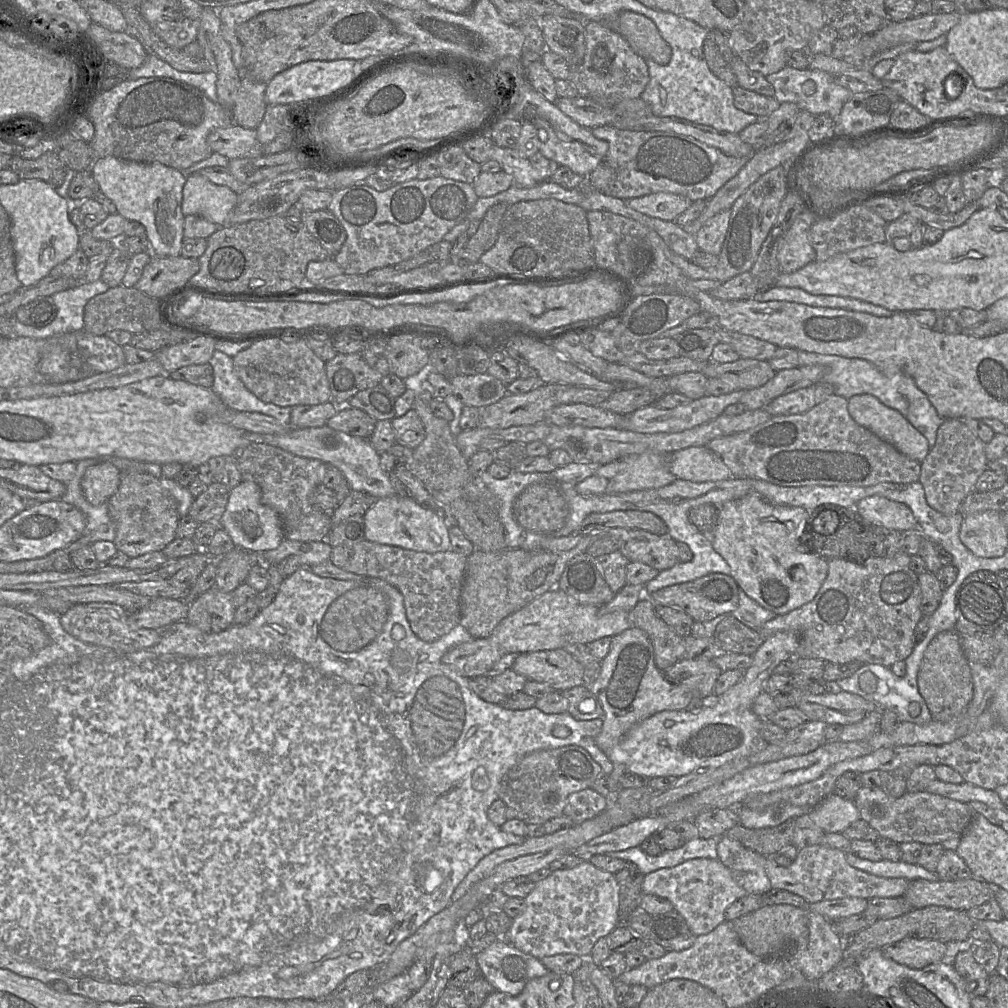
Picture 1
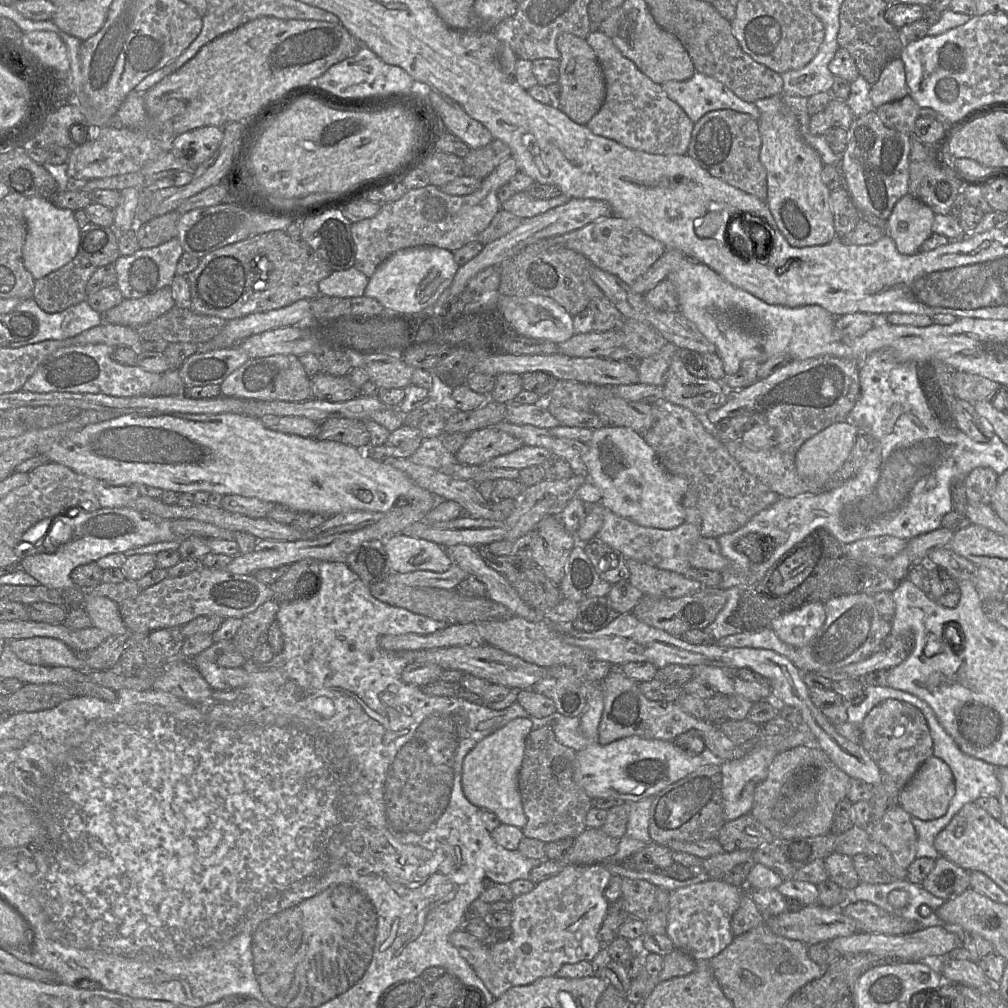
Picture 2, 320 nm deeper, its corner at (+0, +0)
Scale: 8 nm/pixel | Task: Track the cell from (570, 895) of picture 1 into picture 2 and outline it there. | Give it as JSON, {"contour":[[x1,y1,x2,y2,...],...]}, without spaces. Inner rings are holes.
{"contour":[[603,863,570,864,557,875,536,884,530,892,512,900,511,938,489,945,486,960,480,966,474,967,478,977,495,998,499,998,511,987,556,975,564,964,591,961,594,958,604,946,598,932,609,905,604,896,604,889,611,876,612,873]]}

